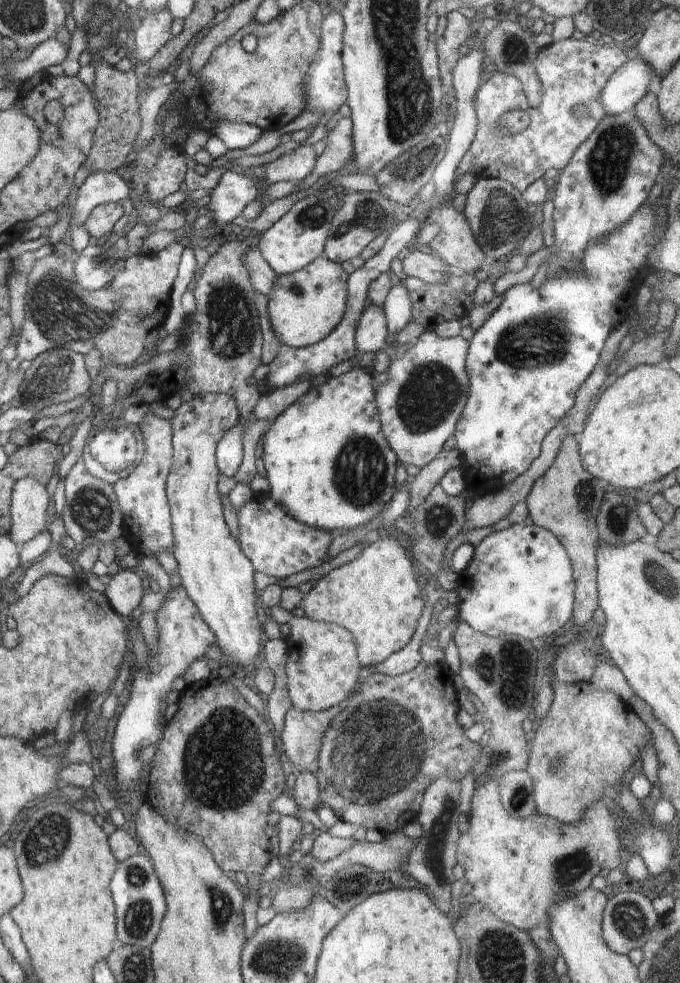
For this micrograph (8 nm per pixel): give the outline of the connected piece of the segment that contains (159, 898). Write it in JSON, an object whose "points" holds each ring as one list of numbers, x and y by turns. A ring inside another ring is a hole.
{"points":[[135,854,128,860,120,862,112,882,112,900,116,904,116,934,122,944,130,944,134,948,150,948,154,938,160,932,160,924,166,914,166,898,156,876,152,861,147,856]]}

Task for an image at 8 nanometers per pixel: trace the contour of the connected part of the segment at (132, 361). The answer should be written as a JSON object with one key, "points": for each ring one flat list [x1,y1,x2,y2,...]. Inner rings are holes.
{"points":[[170,243,163,250,157,254,146,254,138,252,137,254,128,254,125,260,122,262,120,270,114,276,114,280,109,285,105,287,98,288,96,290,82,290,76,282,74,282,74,269,76,268,75,262,66,260,64,256,60,256,58,253,52,253,46,255,45,257,40,257,34,265,34,268,30,270,30,274,27,276,27,291,25,295,25,320,20,332,20,340,16,344,16,354,18,354,19,361,28,360,33,362,36,357,39,357,40,354,46,353,47,350,52,350,55,348,67,348,71,351,76,351,80,354,87,354,92,349,97,349,101,353,101,358,110,359,111,364,116,364,118,367,130,367,136,366,136,362,144,362,145,359,150,355,148,351,148,338,152,338,152,330,160,328,161,323,164,322,165,314,168,314,168,307,172,292,172,287,174,286,174,281,178,276,178,258,179,264,181,259,182,246,180,243]]}

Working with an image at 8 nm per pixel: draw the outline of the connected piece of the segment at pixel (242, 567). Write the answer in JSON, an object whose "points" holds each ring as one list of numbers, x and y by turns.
{"points":[[204,393,194,395,188,402,182,402,169,420,172,427,173,461,166,480,166,498,171,514,172,538,174,538,172,554,178,565,181,586,184,586,188,598,196,604,198,614,216,636,216,645,222,651,223,659,228,660,229,665,234,668,236,678,244,676,246,680,247,675,261,659,262,643,265,639,256,613,258,601,254,584,256,571,253,564,244,556,238,540,226,526,217,488,220,472,216,460,218,442,224,438,226,432,230,432,238,424,239,417,237,402,228,394]]}

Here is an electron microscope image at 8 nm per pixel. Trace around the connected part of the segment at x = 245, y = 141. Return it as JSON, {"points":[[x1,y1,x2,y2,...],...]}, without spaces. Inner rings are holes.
{"points":[[222,120,218,126,212,128,210,134,216,135,229,149,244,149,257,142,263,131,258,126,238,124]]}

